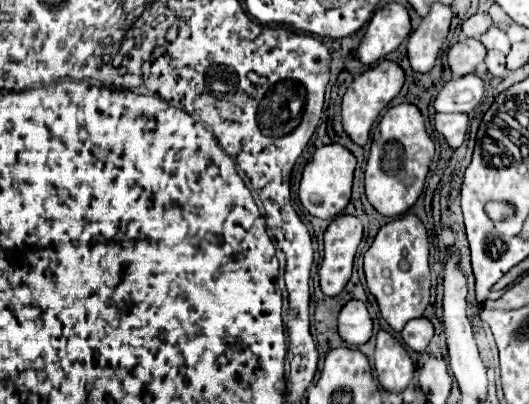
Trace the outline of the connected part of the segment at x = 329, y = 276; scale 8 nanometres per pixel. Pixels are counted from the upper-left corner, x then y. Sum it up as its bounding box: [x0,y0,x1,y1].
[318,216,362,296]

